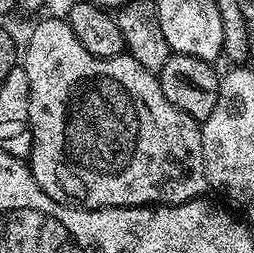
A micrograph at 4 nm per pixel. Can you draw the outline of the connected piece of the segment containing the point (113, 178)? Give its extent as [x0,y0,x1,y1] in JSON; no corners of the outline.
[23,16,209,209]

